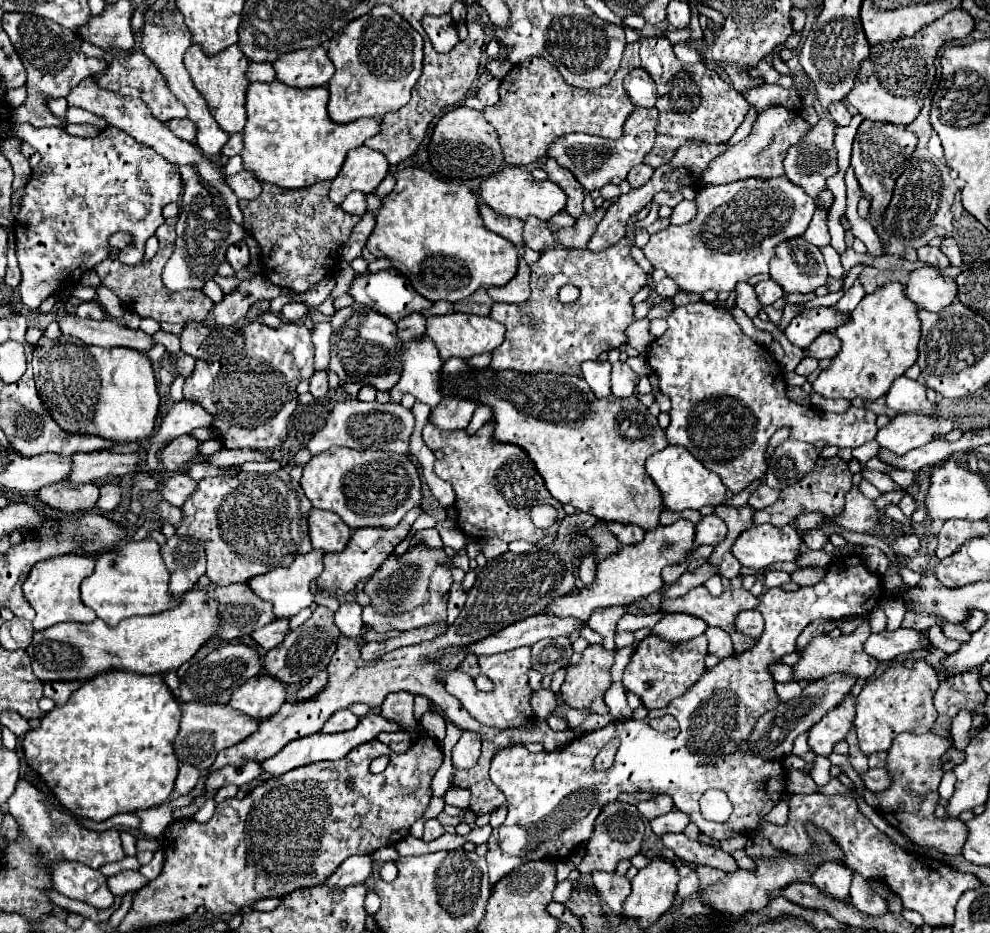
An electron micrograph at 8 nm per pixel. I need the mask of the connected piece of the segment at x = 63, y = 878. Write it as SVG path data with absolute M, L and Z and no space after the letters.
M61 862L51 868L53 886L59 894L91 904L99 910L113 906L113 894L107 888L107 878L79 862Z

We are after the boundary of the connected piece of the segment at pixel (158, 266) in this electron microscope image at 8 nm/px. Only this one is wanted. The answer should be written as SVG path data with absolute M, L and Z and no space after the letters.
M163 224L157 230L157 240L159 240L159 252L153 256L151 262L141 262L137 266L127 266L121 264L119 260L103 260L99 262L93 270L101 278L101 284L113 290L121 302L127 308L133 308L141 318L155 318L157 322L203 322L207 314L213 308L213 302L197 290L183 290L183 292L169 292L163 282L161 282L161 272L165 262L169 260L173 246L175 246L175 228L169 224Z

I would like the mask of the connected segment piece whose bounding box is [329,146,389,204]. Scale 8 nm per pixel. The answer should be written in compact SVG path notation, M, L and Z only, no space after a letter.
M361 146L347 152L341 172L331 182L329 198L335 204L341 204L345 196L353 190L359 190L365 194L373 192L379 186L379 182L385 178L387 168L389 168L387 158L377 150Z

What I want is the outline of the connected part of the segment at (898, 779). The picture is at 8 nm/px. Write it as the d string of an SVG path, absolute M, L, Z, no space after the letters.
M931 732L927 734L901 734L893 740L887 758L887 772L891 776L891 786L879 794L865 790L863 798L869 806L881 812L887 824L905 834L913 844L935 848L943 854L955 856L961 854L961 848L967 840L967 828L961 820L939 820L935 818L935 808L939 804L937 786L943 778L943 752L951 748L953 740L941 740Z

